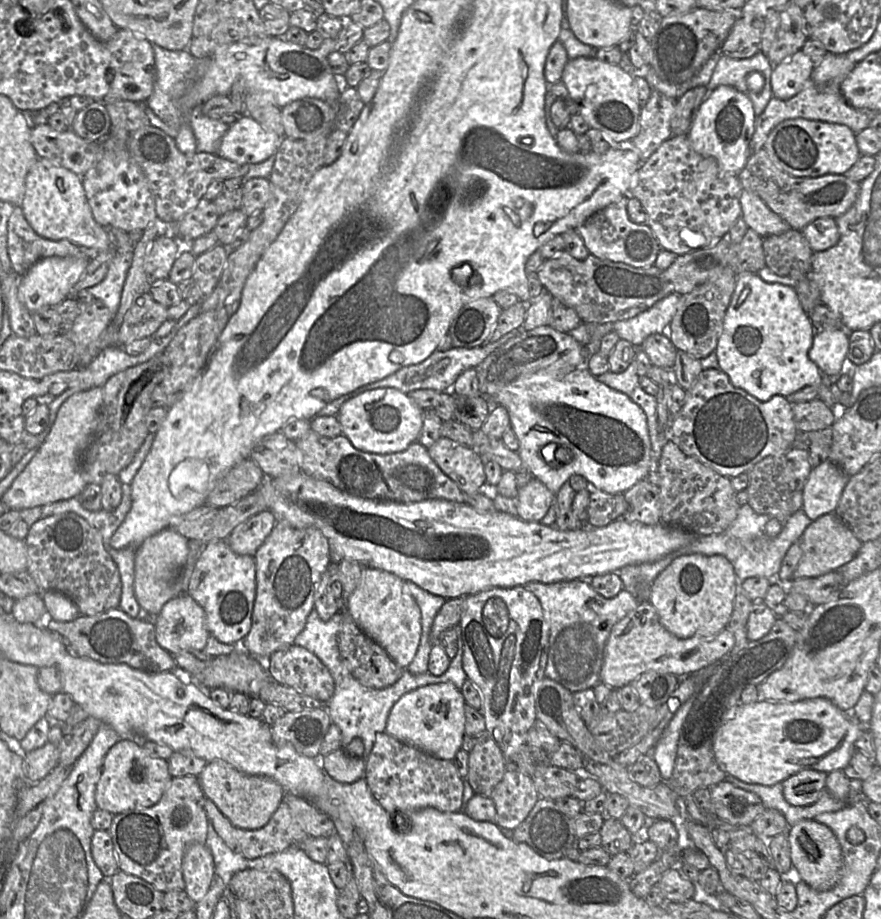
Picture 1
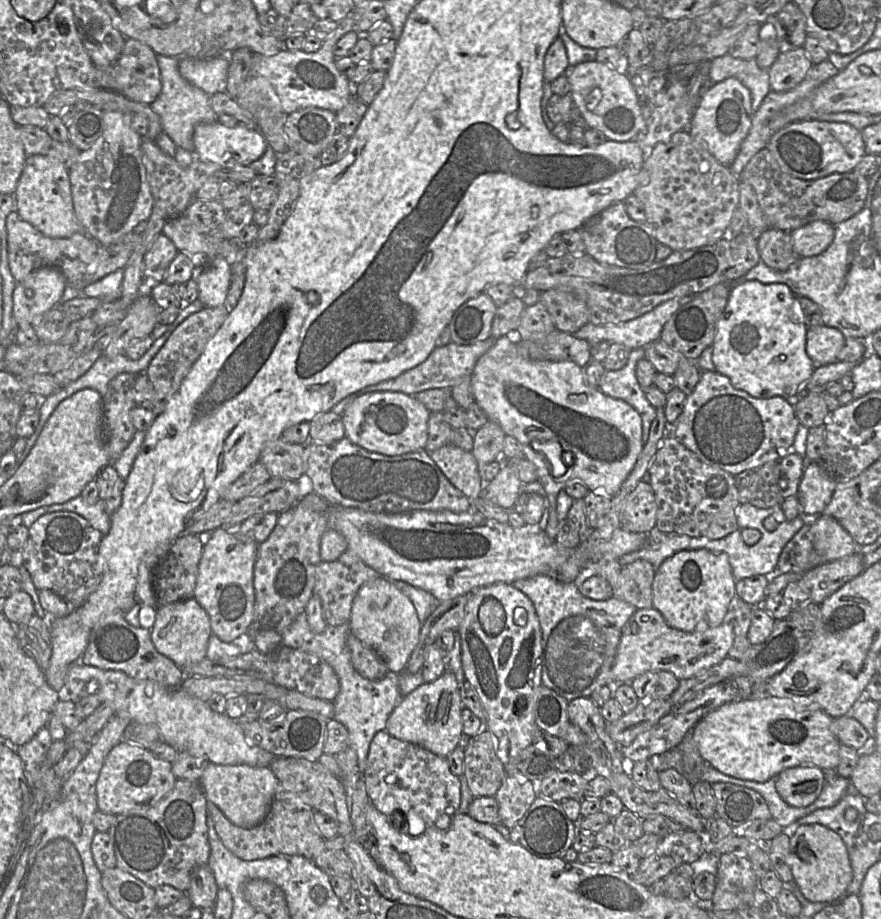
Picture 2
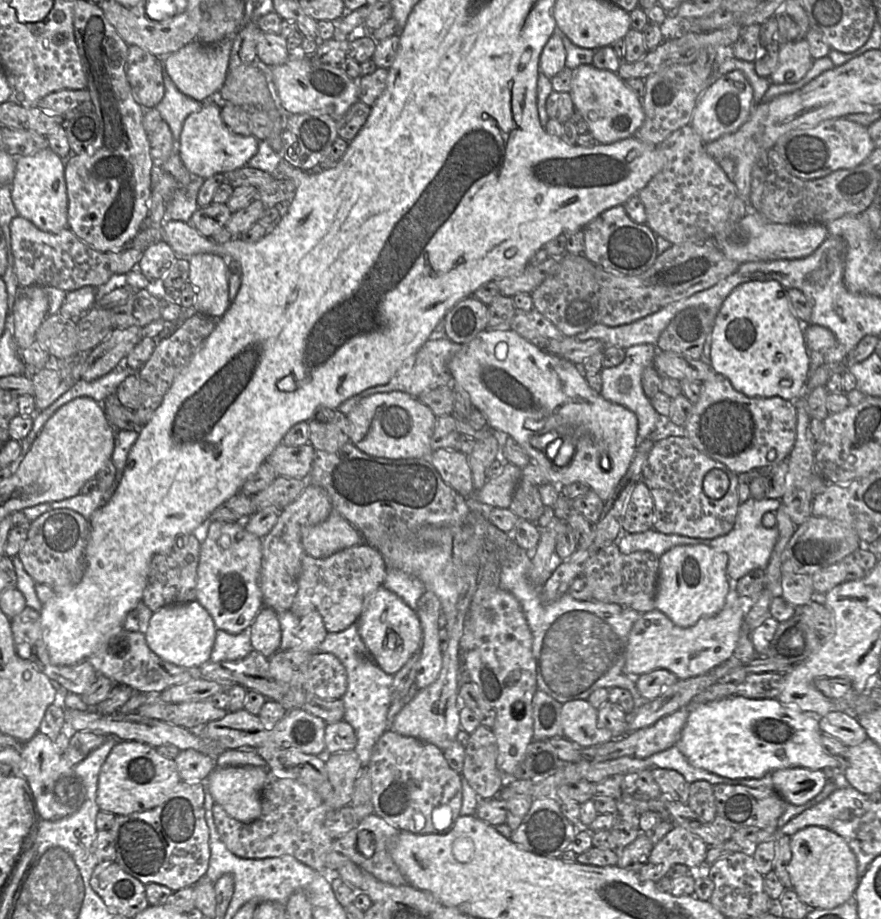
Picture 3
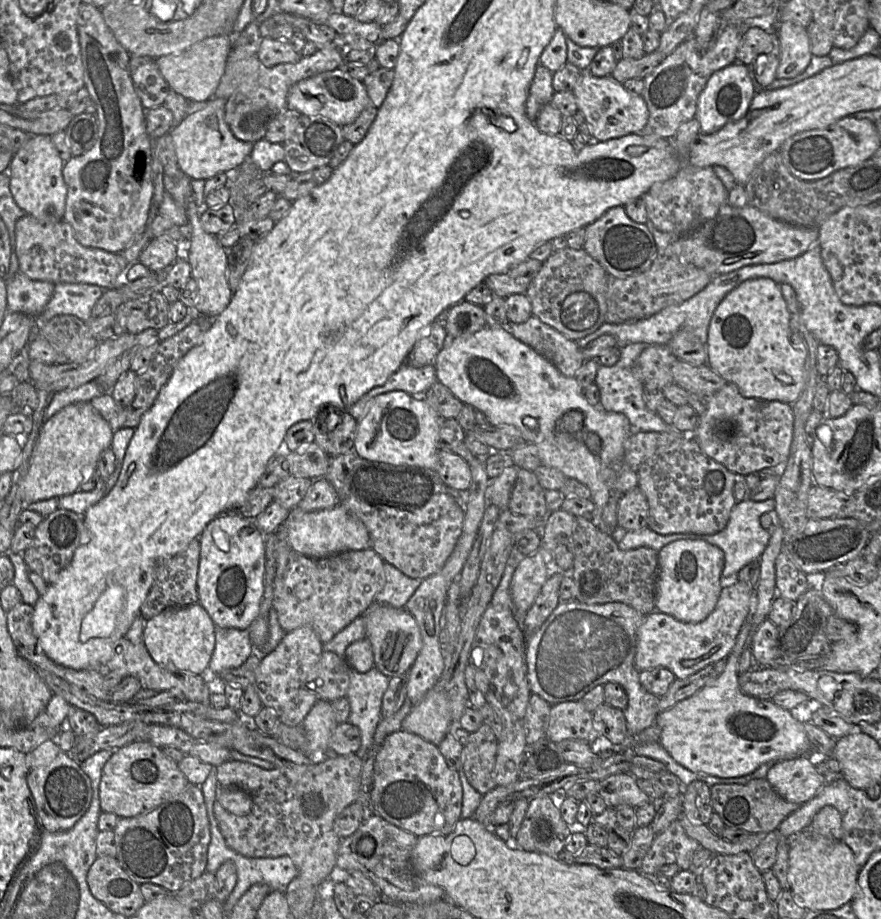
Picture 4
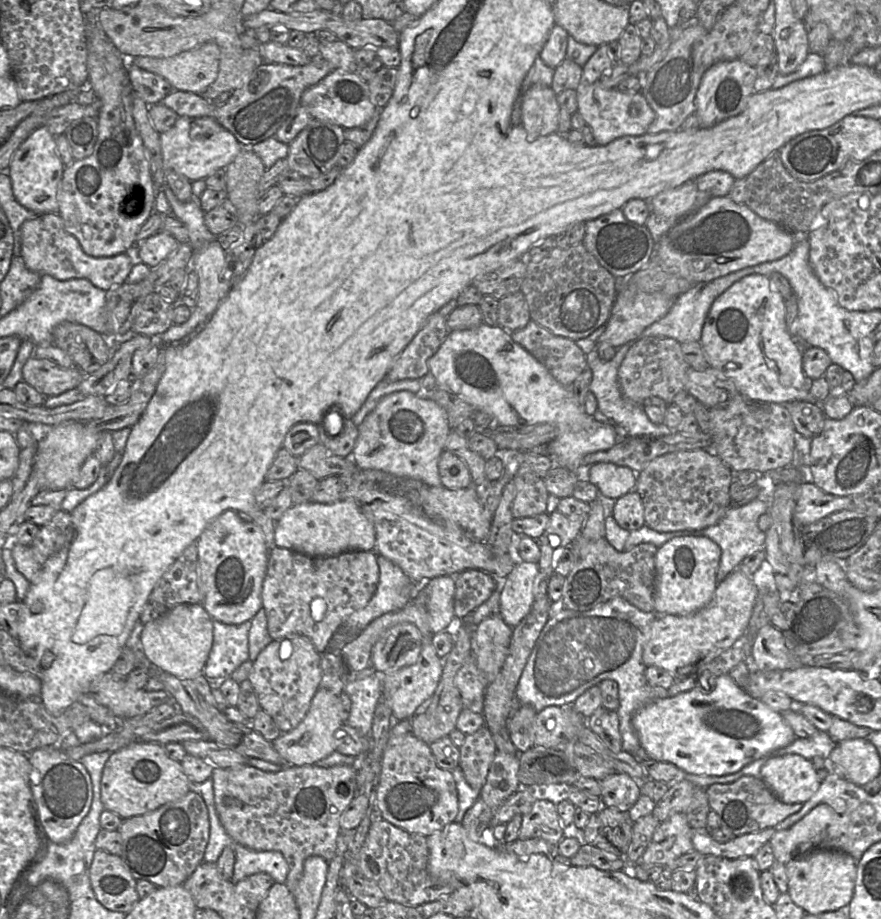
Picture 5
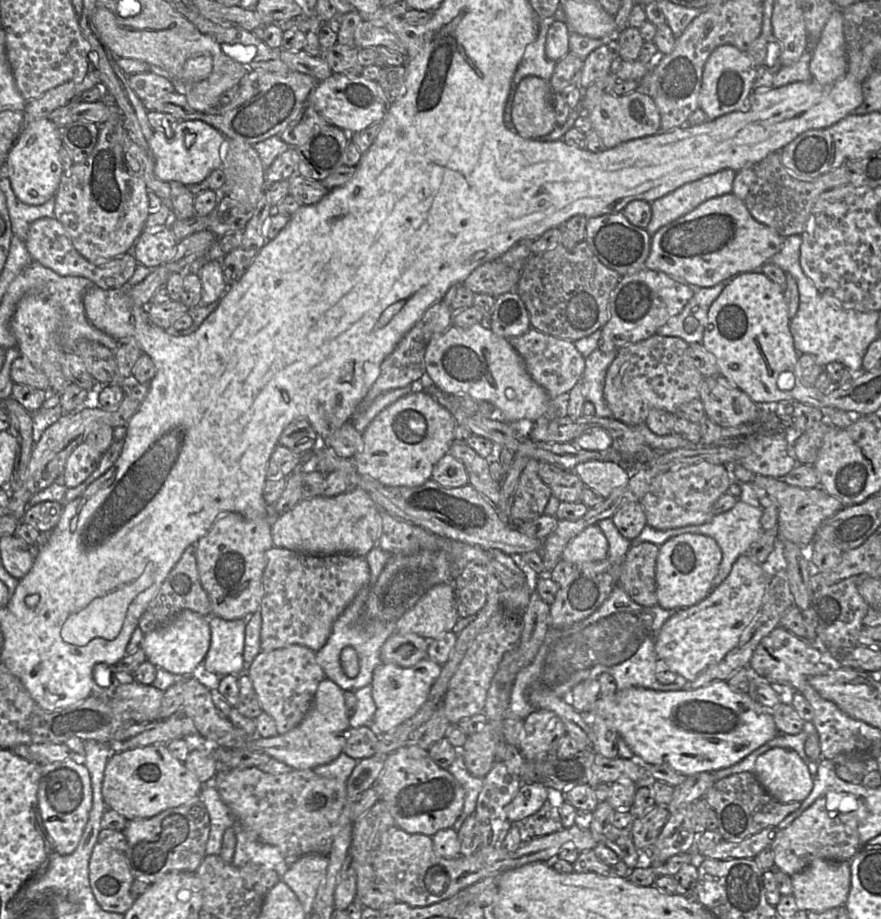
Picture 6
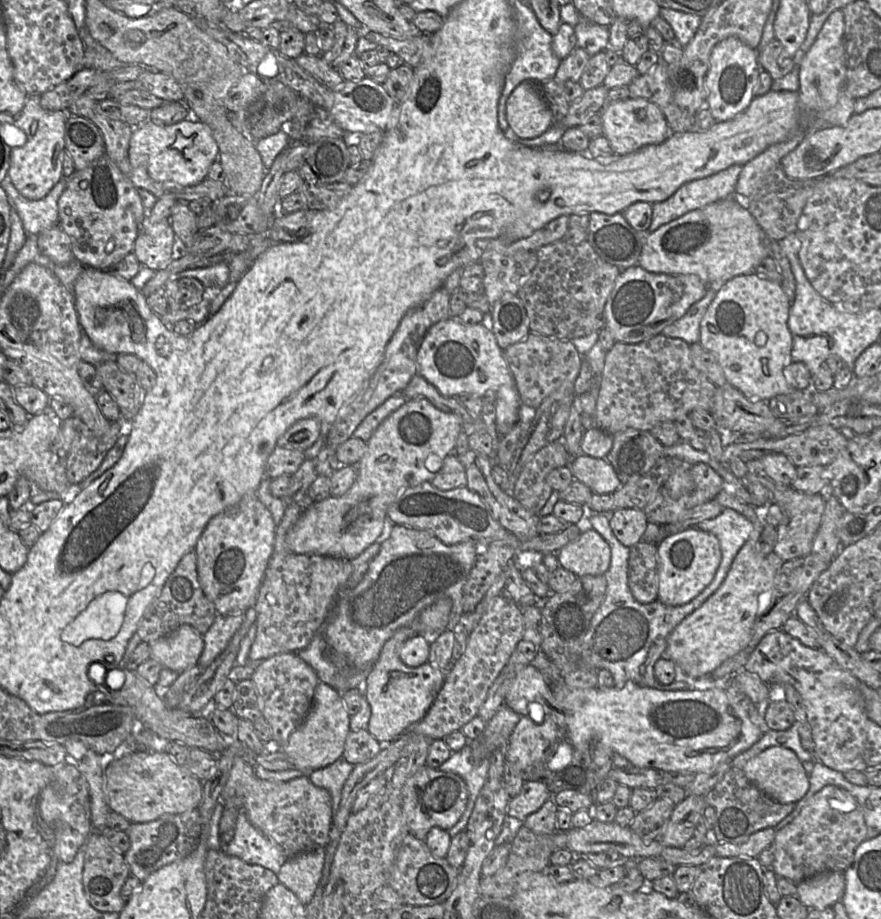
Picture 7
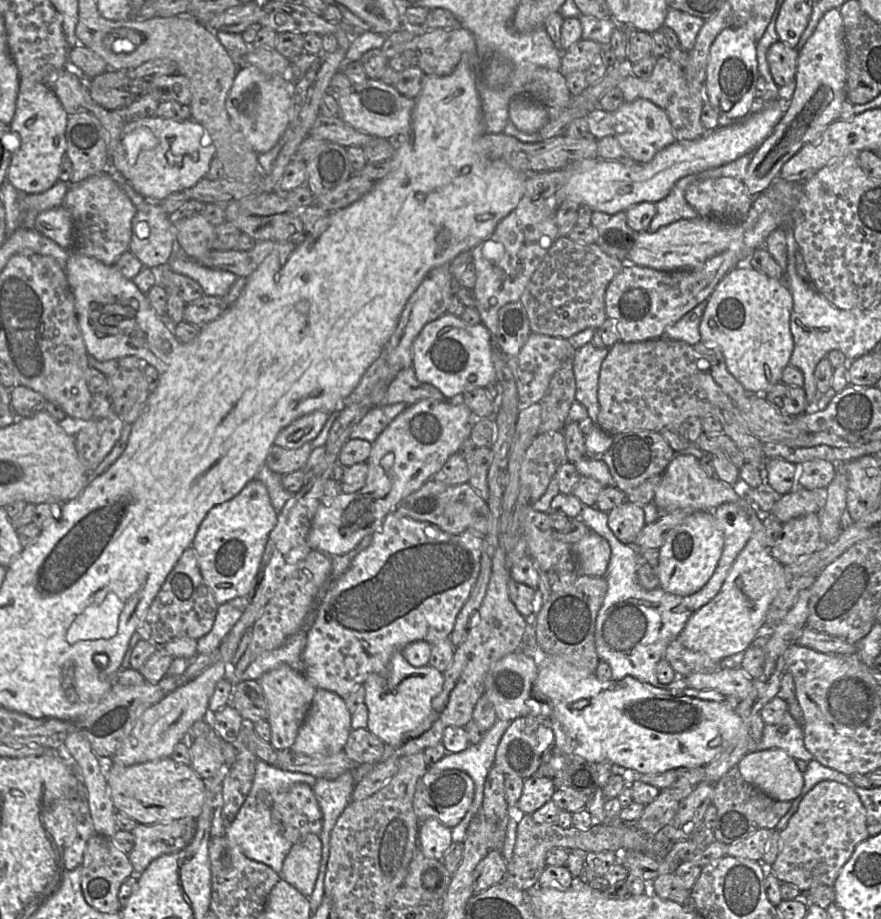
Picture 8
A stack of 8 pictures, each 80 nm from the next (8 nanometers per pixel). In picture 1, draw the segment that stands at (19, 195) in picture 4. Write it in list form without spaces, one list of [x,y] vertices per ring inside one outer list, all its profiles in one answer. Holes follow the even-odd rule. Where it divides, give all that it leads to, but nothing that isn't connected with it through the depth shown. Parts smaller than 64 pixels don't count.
[[[38,158],[30,168],[21,208],[29,225],[43,238],[68,240],[90,253],[112,248],[106,229],[92,215],[82,178],[49,159]]]

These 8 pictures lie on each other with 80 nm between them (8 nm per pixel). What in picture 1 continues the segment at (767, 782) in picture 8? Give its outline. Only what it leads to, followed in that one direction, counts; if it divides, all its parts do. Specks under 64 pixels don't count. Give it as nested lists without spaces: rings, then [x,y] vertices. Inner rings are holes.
[[[802,770],[782,782],[783,796],[793,806],[809,806],[815,803],[826,786],[827,773]]]

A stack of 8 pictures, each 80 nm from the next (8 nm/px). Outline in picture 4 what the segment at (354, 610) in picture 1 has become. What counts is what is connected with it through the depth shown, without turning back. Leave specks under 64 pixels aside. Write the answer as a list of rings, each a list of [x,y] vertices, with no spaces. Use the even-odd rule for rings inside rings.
[[[375,601],[362,616],[366,626],[365,636],[372,647],[374,667],[389,679],[408,673],[422,648],[420,630],[413,616],[405,609]]]

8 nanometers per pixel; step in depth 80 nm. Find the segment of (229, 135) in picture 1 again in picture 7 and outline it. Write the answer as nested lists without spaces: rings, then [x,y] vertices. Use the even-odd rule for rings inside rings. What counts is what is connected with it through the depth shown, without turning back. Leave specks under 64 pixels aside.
[[[189,116],[175,124],[158,124],[152,120],[133,128],[129,146],[132,166],[147,166],[149,176],[157,182],[192,186],[208,178],[209,168],[219,157],[219,148],[208,125]]]

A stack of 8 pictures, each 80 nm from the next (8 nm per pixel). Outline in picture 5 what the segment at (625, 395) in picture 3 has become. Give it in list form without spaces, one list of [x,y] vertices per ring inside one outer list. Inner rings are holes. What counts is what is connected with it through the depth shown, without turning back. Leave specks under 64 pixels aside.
[[[626,343],[619,347],[613,359],[609,361],[601,360],[597,354],[596,349],[587,355],[587,366],[592,371],[592,380],[589,391],[591,391],[597,399],[597,410],[600,411],[615,425],[622,427],[629,437],[662,437],[670,435],[674,433],[673,430],[668,428],[664,423],[652,423],[645,413],[643,405],[625,398],[621,393],[618,382],[618,369],[627,351],[629,350],[630,345],[630,343]]]

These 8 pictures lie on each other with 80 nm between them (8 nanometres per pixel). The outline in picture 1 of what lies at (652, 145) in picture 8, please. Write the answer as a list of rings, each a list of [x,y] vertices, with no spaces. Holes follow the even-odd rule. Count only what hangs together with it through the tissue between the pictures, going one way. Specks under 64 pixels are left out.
[[[577,57],[566,63],[562,82],[568,89],[569,97],[578,105],[579,115],[591,127],[606,135],[614,144],[630,142],[639,132],[639,118],[641,107],[638,103],[638,89],[635,78],[625,71],[619,64],[609,64],[597,57]]]

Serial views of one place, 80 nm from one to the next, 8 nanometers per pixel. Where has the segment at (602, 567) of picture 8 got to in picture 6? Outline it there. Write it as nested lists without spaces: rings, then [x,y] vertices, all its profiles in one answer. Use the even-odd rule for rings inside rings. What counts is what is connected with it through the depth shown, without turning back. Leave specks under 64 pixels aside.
[[[596,523],[587,526],[566,545],[561,559],[577,566],[606,559],[608,550],[607,539]]]

